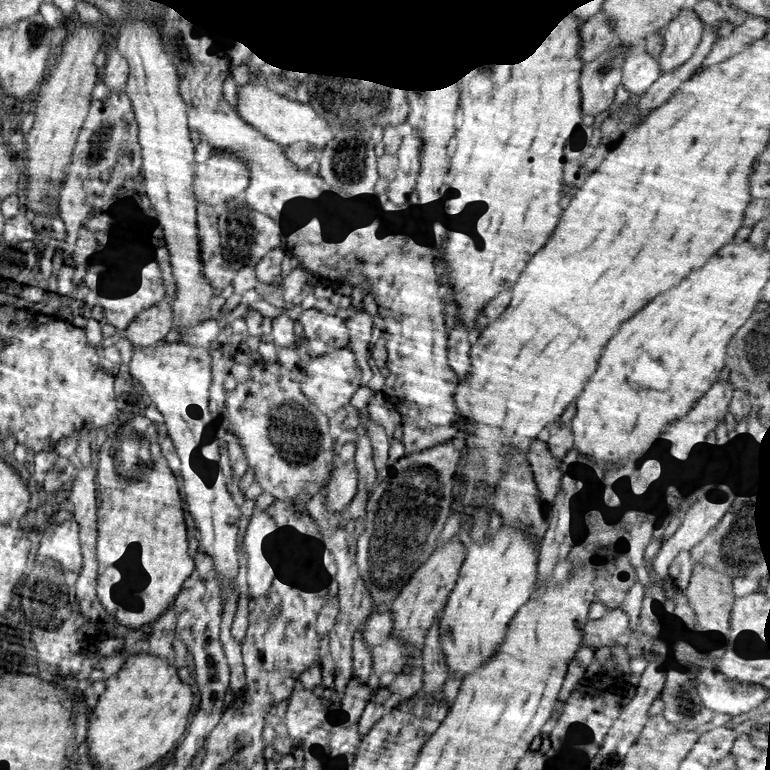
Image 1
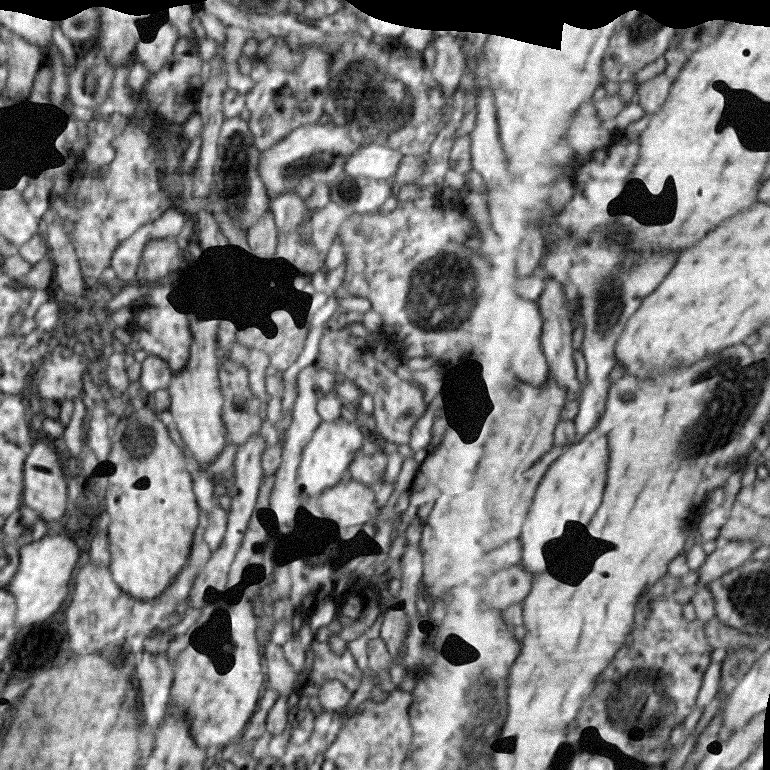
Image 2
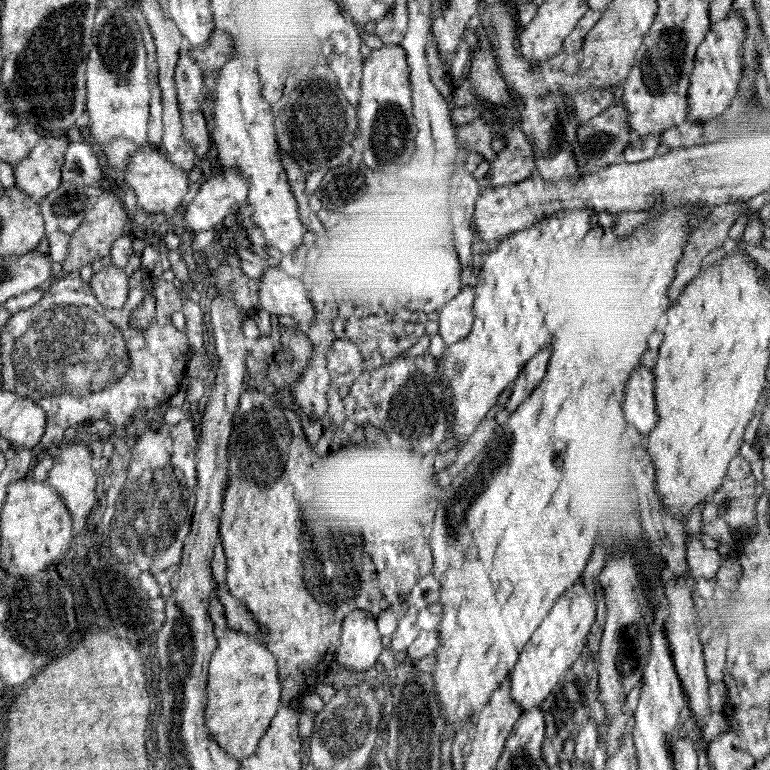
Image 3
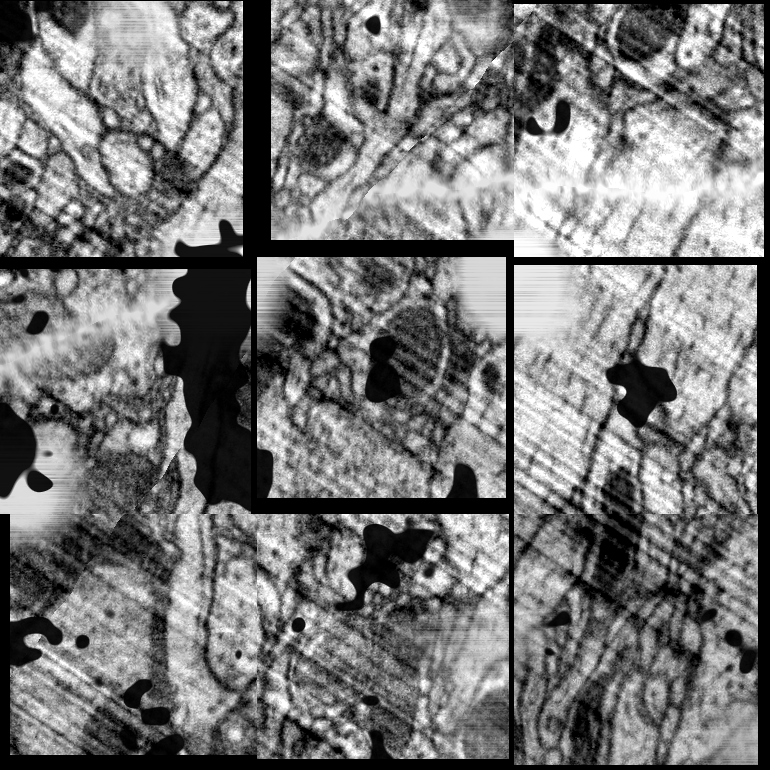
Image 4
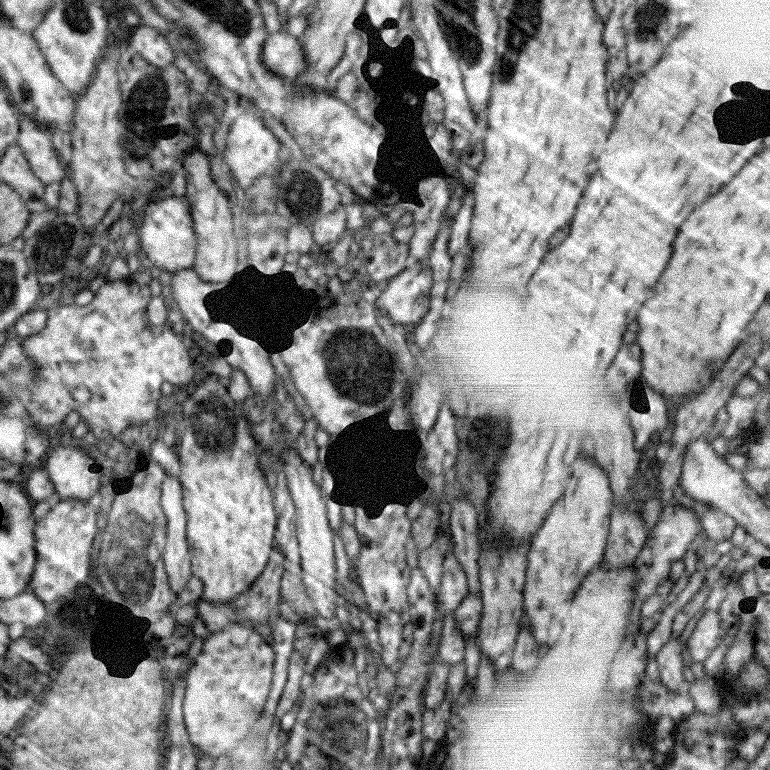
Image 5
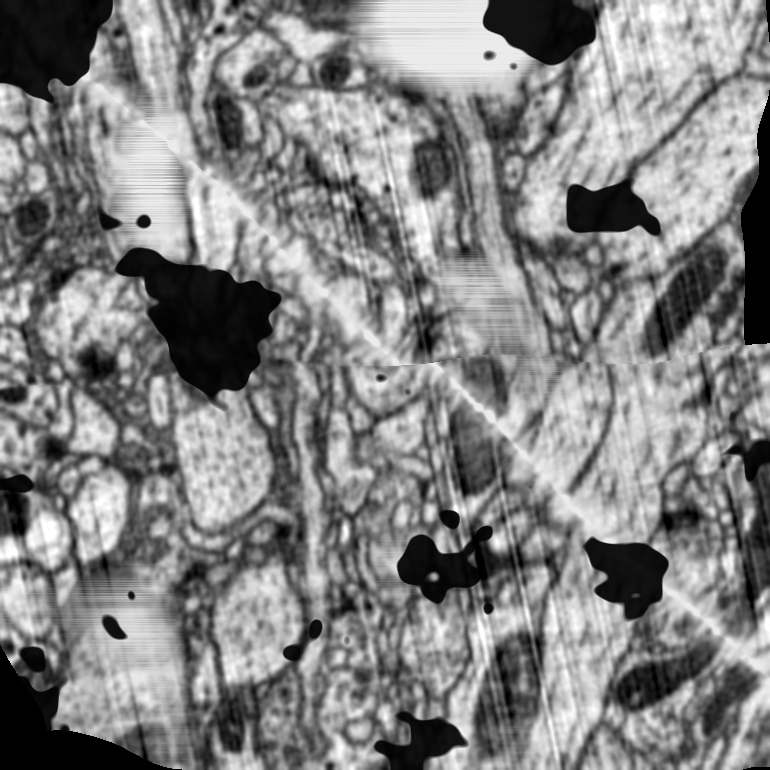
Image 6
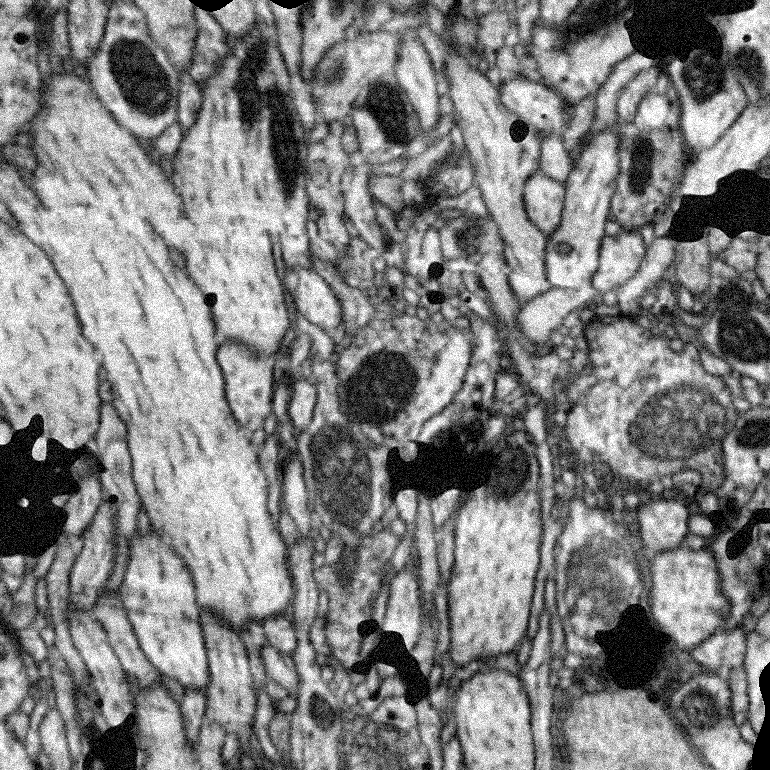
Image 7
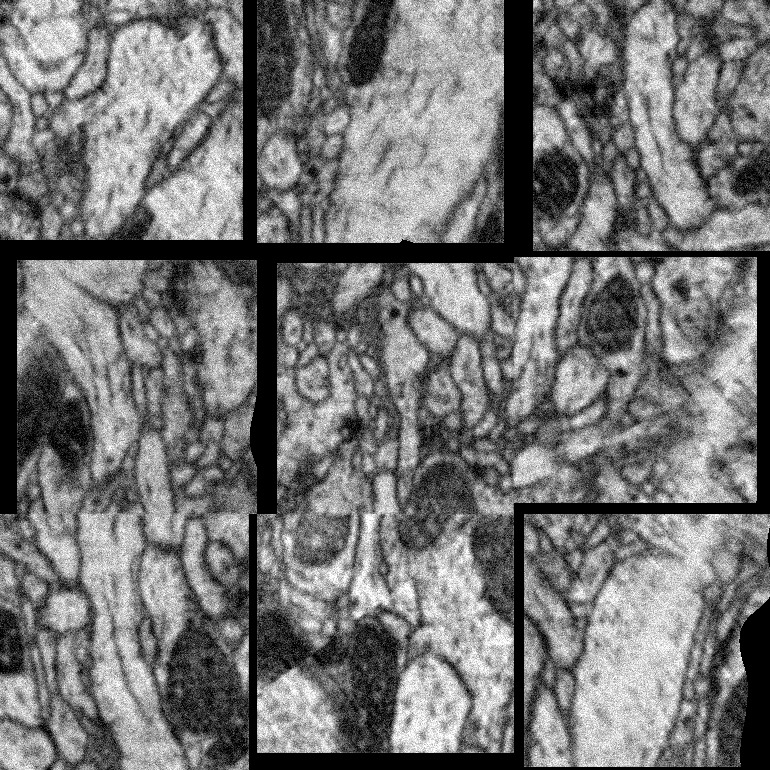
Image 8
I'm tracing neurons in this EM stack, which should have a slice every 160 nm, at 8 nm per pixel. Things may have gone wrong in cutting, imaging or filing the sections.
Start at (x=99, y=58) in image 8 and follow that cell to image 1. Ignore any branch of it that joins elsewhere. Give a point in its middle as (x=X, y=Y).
(x=343, y=487)

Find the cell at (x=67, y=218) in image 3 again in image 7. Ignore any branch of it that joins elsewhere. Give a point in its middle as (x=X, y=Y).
(x=740, y=255)

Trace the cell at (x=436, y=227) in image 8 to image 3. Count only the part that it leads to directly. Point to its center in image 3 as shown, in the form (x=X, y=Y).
(x=562, y=638)

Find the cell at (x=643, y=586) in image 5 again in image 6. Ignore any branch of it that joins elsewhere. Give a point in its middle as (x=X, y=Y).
(x=714, y=454)

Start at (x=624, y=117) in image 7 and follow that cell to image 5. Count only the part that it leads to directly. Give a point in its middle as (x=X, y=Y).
(x=150, y=42)

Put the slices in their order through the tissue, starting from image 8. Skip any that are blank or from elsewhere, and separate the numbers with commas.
8, 3, 4, 7, 5, 1, 6, 2

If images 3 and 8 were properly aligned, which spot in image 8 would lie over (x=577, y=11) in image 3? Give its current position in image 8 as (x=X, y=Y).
(x=737, y=40)

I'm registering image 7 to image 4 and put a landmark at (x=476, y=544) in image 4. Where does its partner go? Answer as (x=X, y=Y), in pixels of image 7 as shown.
(x=256, y=641)

